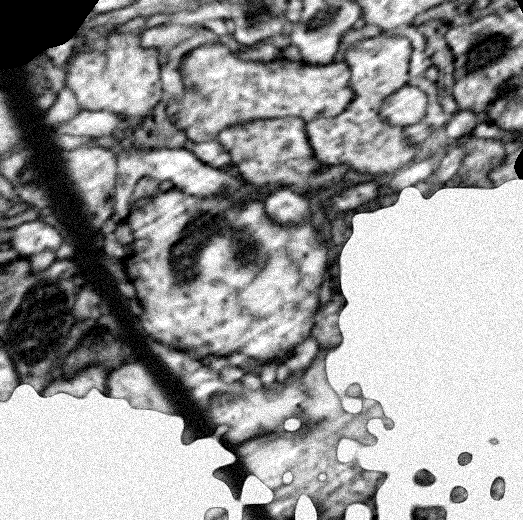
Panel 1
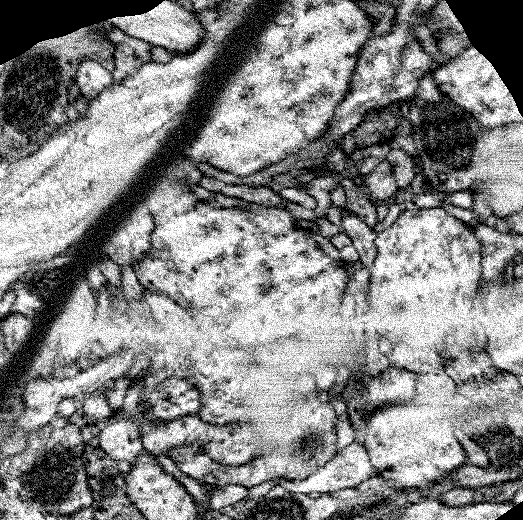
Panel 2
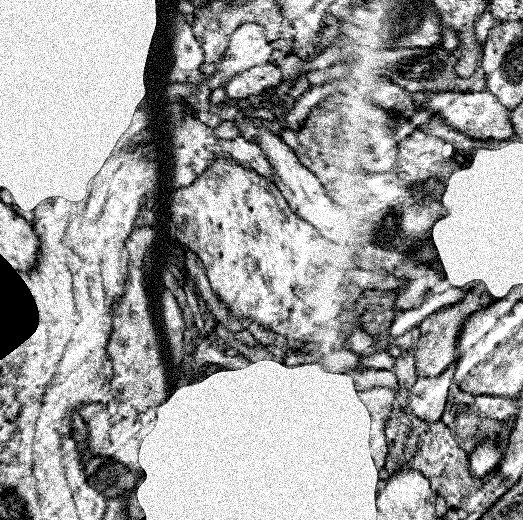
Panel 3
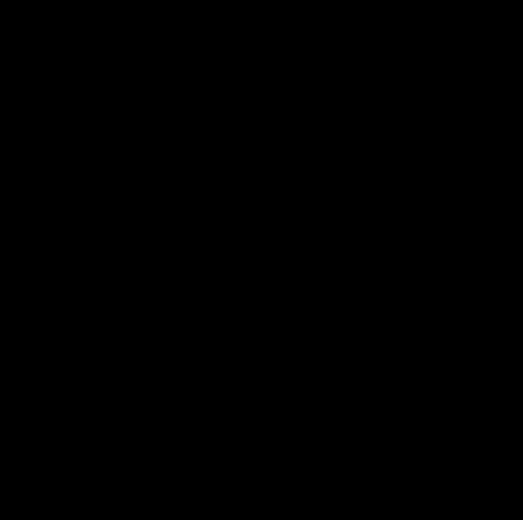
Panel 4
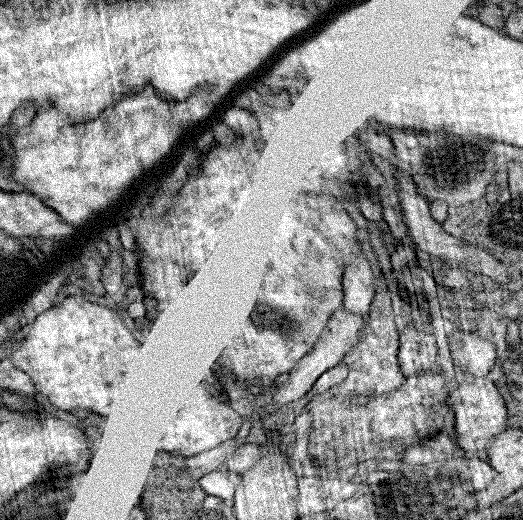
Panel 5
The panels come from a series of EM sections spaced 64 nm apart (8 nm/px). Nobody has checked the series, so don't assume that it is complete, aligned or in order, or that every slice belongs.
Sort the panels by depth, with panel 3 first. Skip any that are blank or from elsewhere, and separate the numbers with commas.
3, 2, 5, 1

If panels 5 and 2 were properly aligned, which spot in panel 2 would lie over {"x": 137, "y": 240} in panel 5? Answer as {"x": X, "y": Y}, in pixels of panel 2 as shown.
{"x": 296, "y": 205}

